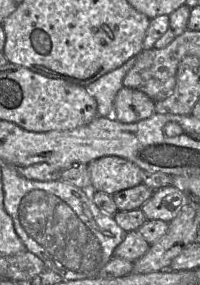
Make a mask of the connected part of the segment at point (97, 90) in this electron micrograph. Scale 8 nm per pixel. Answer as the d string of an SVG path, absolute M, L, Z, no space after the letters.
M138 56L131 57L119 68L106 73L86 87L87 92L97 102L99 117L112 117L114 100L123 87L123 79L134 66Z

